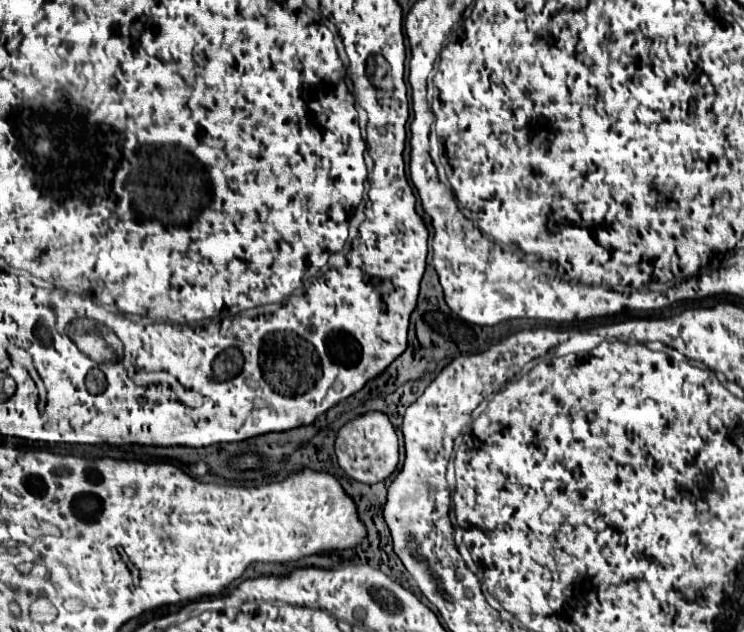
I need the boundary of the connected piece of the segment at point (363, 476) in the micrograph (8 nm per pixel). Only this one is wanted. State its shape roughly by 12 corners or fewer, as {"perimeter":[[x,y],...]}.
{"perimeter":[[372,411],[346,423],[336,459],[358,483],[388,479],[398,465],[390,419]]}

